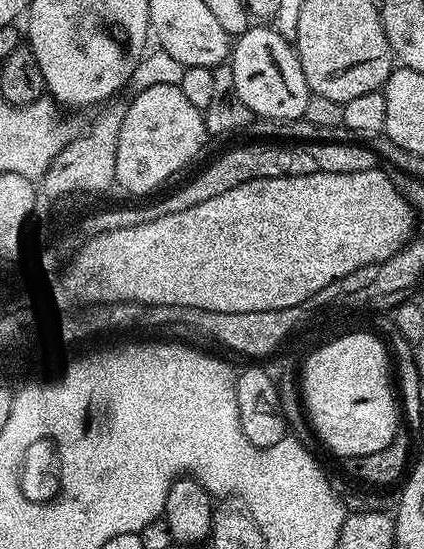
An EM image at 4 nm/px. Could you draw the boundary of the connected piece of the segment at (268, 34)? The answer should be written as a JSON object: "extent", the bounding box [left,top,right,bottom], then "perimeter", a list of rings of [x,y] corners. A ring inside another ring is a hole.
{"extent":[228,23,311,118],"perimeter":[[[258,23],[245,29],[233,42],[228,64],[232,67],[236,95],[244,99],[244,107],[251,109],[255,118],[305,117],[311,92],[304,79],[304,67],[300,67],[298,50],[266,25],[269,24]]]}

